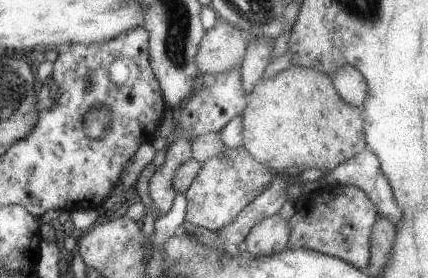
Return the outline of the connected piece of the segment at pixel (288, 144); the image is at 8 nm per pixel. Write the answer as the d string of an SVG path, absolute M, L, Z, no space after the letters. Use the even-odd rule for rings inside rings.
M292 65L282 70L272 78L260 80L256 84L242 111L244 147L256 161L278 174L284 174L284 169L294 172L312 167L329 172L368 149L362 109L351 106L340 97L330 75Z

